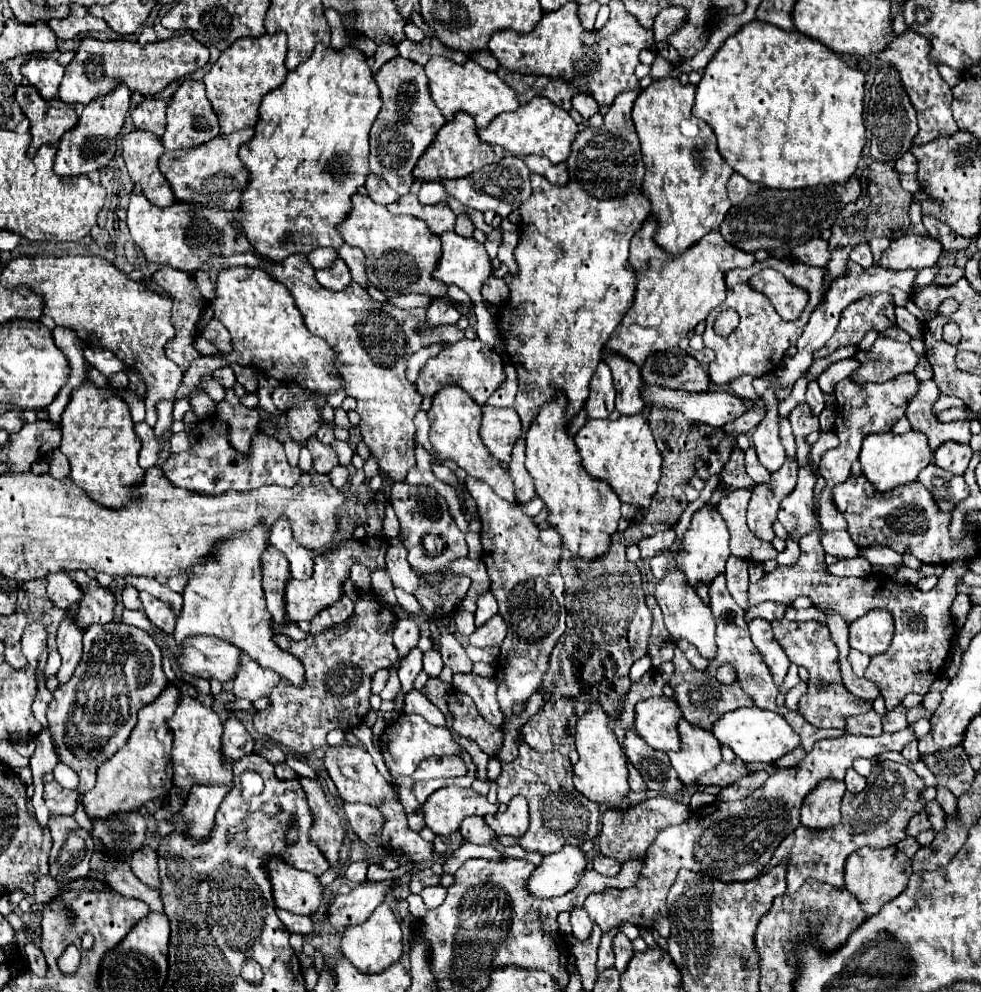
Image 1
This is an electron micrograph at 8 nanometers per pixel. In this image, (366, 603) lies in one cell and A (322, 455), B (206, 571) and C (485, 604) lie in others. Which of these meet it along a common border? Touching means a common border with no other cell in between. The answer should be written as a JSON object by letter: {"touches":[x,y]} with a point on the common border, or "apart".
{"A":"apart","B":{"touches":[297,658]},"C":"apart"}

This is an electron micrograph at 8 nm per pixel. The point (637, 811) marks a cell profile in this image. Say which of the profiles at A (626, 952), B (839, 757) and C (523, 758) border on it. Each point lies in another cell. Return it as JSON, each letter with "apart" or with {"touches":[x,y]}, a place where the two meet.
{"A":"apart","B":{"touches":[662,830]},"C":{"touches":[600,824]}}

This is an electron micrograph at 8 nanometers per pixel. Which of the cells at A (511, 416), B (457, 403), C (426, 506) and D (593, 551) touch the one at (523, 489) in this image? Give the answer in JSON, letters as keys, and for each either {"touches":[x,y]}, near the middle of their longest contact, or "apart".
{"A":{"touches":[512,450]},"B":{"touches":[513,485]},"C":"apart","D":{"touches":[527,468]}}

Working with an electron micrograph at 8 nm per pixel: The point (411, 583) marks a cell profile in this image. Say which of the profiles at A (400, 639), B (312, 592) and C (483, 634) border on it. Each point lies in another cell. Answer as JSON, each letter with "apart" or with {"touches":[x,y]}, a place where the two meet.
{"A":"apart","B":{"touches":[385,553]},"C":"apart"}

